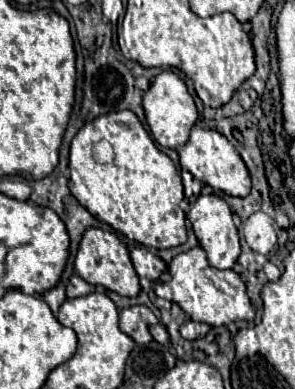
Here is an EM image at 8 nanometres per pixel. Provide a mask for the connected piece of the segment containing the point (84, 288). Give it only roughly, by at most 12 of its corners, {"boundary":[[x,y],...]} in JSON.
{"boundary":[[78,275],[66,283],[66,297],[84,297],[94,293],[94,285]]}

